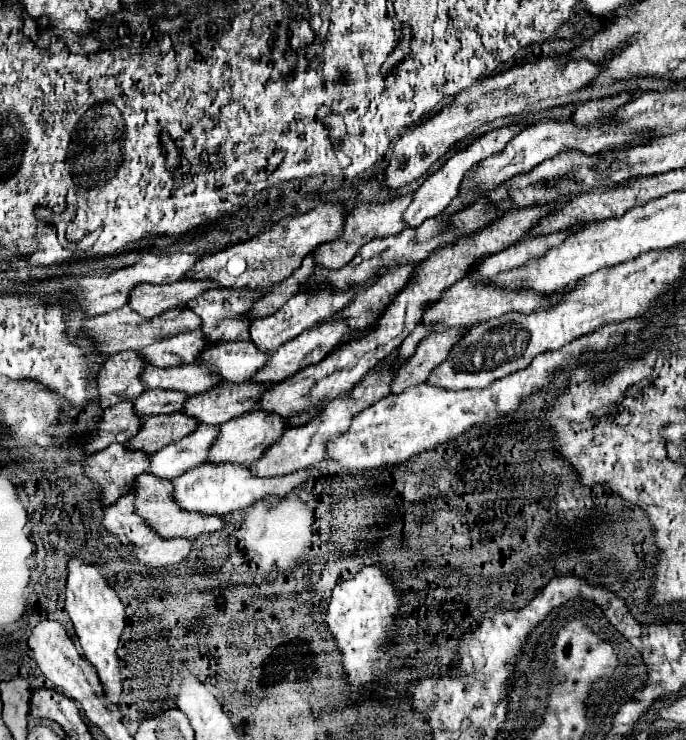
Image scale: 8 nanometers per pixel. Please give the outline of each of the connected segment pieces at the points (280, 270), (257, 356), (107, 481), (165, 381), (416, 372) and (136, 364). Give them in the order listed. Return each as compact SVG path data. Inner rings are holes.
M320 203L304 215L282 217L262 235L258 233L248 241L228 245L222 251L214 253L212 257L202 257L186 277L190 279L212 277L214 281L218 281L220 287L232 287L232 289L240 289L240 287L270 289L270 285L278 285L278 281L290 277L290 273L294 273L294 269L302 265L302 259L310 253L310 249L314 249L314 245L320 245L322 241L330 241L330 237L338 237L338 233L342 231L342 217L346 217L346 207L342 203ZM232 255L242 255L246 259L246 271L238 277L232 277L226 269L226 263Z
M234 341L226 345L212 345L208 347L200 361L214 365L224 381L250 381L254 377L254 371L258 371L266 361L270 353L262 353L254 349L252 341Z
M112 443L106 449L94 453L86 463L86 475L98 485L102 505L112 505L118 497L126 495L122 489L134 485L134 477L146 473L150 455L138 449L126 449L122 443Z
M198 363L176 365L170 369L154 369L150 365L144 369L144 381L148 389L174 389L188 395L204 393L206 389L218 385L218 381L214 381L214 377L210 377L210 373L206 373L206 369Z
M440 329L430 333L416 347L414 357L410 357L404 365L400 365L394 381L392 393L402 393L408 387L424 383L432 369L438 367L450 355L450 349L468 333L468 329Z
M122 351L104 361L98 373L98 397L102 407L112 407L122 399L134 401L140 393L146 391L142 385L142 369L146 361L142 361L138 351Z

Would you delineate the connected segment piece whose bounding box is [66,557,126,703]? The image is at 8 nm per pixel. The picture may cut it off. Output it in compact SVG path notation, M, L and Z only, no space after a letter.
M70 557L68 561L68 579L66 579L66 611L74 623L74 631L80 639L82 653L96 667L104 693L110 701L120 703L120 665L116 657L120 633L124 629L124 605L118 599L112 585L102 577L96 565L86 563L84 559Z

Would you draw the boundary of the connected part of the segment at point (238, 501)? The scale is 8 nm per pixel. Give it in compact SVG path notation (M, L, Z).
M204 463L200 467L194 467L186 471L184 475L174 479L174 499L182 509L188 511L200 511L200 513L216 513L216 515L228 515L236 509L244 509L252 505L254 501L260 501L268 495L288 495L302 483L306 483L312 475L314 467L310 469L298 469L298 473L288 473L288 477L254 477L248 467L244 465L210 465Z

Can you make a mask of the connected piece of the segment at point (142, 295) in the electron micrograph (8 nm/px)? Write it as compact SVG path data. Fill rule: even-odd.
M180 279L174 283L162 283L162 285L142 283L132 289L128 305L142 317L150 319L164 313L166 309L186 305L186 301L214 287L218 285L210 285L210 281L190 281L190 279Z

